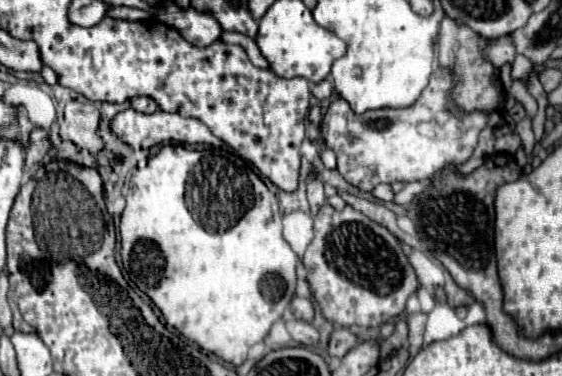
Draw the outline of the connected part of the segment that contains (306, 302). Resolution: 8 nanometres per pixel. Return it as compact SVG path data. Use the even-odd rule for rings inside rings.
M293 297L291 301L291 311L297 319L303 321L313 321L313 303L311 299L303 299L303 297Z

